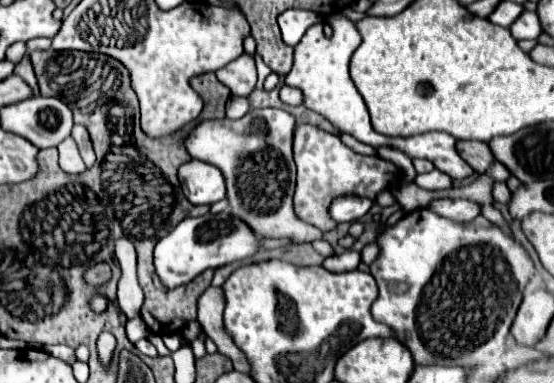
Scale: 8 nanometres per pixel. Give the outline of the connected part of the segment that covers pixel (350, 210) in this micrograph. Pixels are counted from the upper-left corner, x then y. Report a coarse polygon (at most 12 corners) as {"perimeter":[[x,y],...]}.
{"perimeter":[[340,196],[330,206],[336,222],[354,222],[372,208],[372,200]]}

